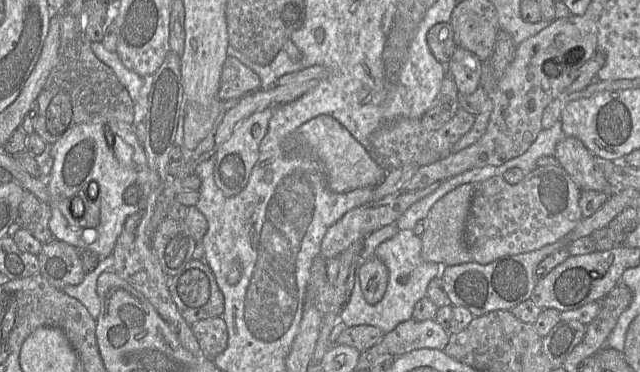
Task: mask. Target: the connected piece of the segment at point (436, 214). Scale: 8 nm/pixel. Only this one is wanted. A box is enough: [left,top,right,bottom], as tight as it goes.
[419,184,473,267]

